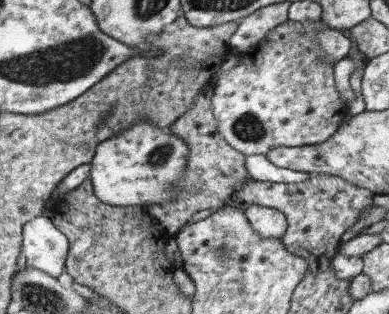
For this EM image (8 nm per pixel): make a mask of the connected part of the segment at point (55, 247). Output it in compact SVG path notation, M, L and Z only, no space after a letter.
M43 213L23 224L20 250L29 268L57 278L64 270L68 240L53 226L49 213Z

